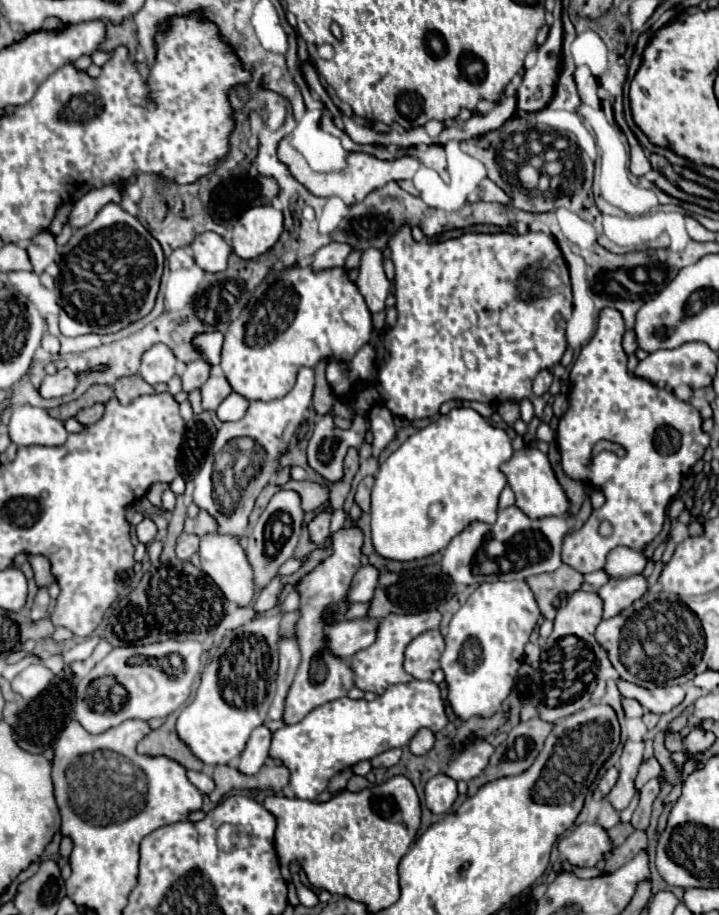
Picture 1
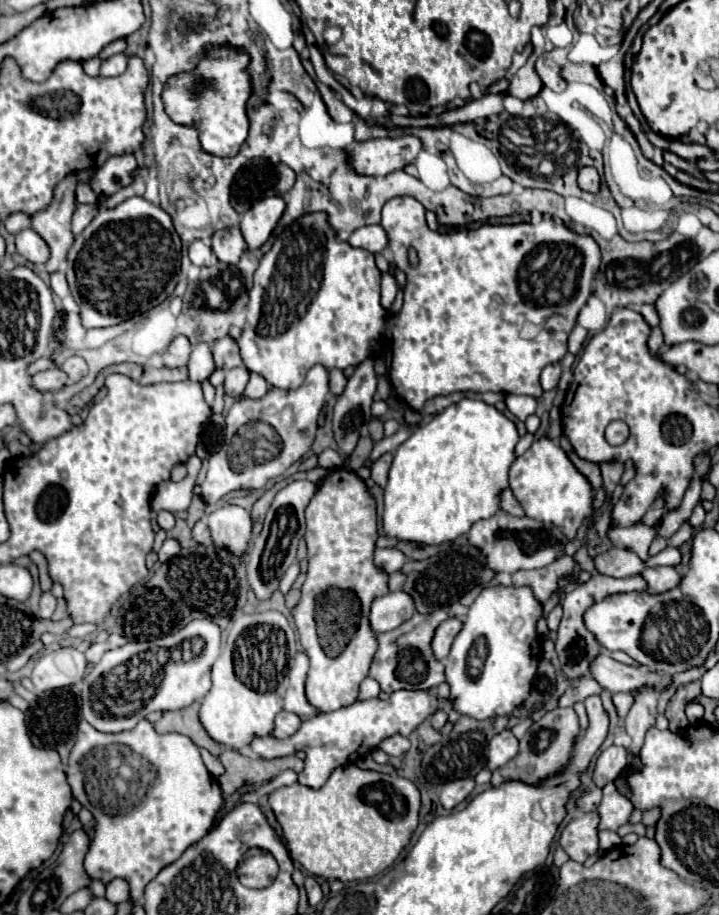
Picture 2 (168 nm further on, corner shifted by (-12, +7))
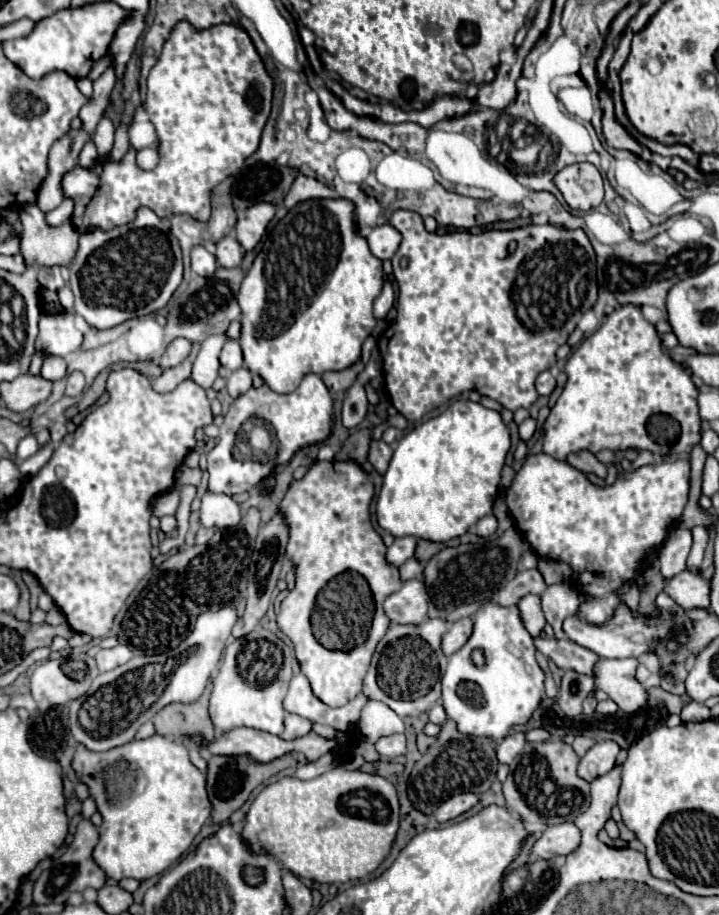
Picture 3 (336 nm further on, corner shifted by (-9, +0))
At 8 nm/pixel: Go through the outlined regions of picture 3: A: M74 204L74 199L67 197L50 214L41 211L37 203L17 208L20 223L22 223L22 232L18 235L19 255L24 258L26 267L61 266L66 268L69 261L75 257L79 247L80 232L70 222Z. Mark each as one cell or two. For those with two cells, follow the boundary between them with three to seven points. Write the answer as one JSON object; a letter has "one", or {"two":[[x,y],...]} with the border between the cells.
{"A":{"two":[[45,214],[44,218],[52,225],[69,221]]}}

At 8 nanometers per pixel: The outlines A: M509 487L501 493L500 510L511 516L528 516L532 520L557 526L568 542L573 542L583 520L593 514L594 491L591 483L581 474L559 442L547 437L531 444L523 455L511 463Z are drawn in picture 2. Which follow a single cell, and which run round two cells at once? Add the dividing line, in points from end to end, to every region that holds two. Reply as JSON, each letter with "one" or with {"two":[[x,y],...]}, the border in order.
{"A":{"two":[[509,487],[512,495],[526,514]]}}

